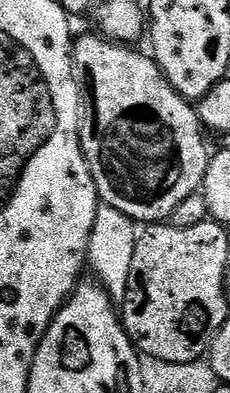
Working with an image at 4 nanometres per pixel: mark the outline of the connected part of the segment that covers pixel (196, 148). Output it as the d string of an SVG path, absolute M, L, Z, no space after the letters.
M93 34L93 36L77 35L75 37L72 46L72 70L75 72L76 82L80 86L80 145L84 151L84 157L88 160L90 174L96 183L96 195L103 203L121 211L122 214L135 222L141 222L141 220L148 220L144 222L164 222L172 217L174 210L178 210L178 206L182 206L182 202L186 202L186 198L197 195L203 189L210 151L208 152L207 146L204 145L206 132L200 127L200 119L195 107L177 94L174 86L170 86L170 82L164 77L164 73L161 72L151 55L144 53L143 56L142 53L135 52L132 48L135 47L113 42L99 34Z

